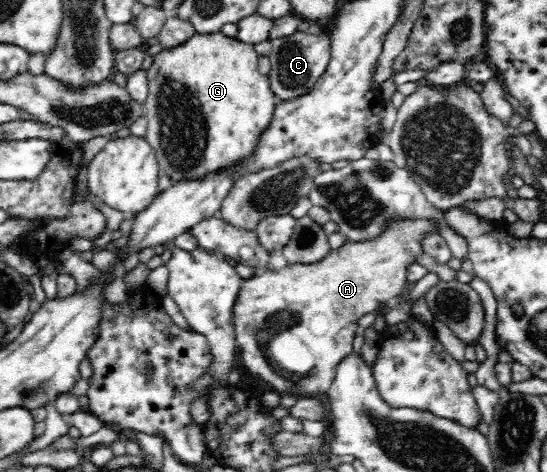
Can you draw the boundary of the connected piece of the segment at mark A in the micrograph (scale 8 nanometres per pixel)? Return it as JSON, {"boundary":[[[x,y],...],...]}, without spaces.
{"boundary":[[[400,218],[385,225],[376,238],[362,242],[346,241],[338,251],[330,250],[322,263],[294,263],[282,271],[268,271],[241,283],[240,293],[233,303],[231,323],[244,365],[253,376],[264,380],[274,392],[283,396],[312,397],[328,401],[340,361],[353,352],[352,342],[356,321],[376,309],[378,303],[399,297],[407,282],[406,266],[415,262],[422,239],[438,228],[428,218]]]}

